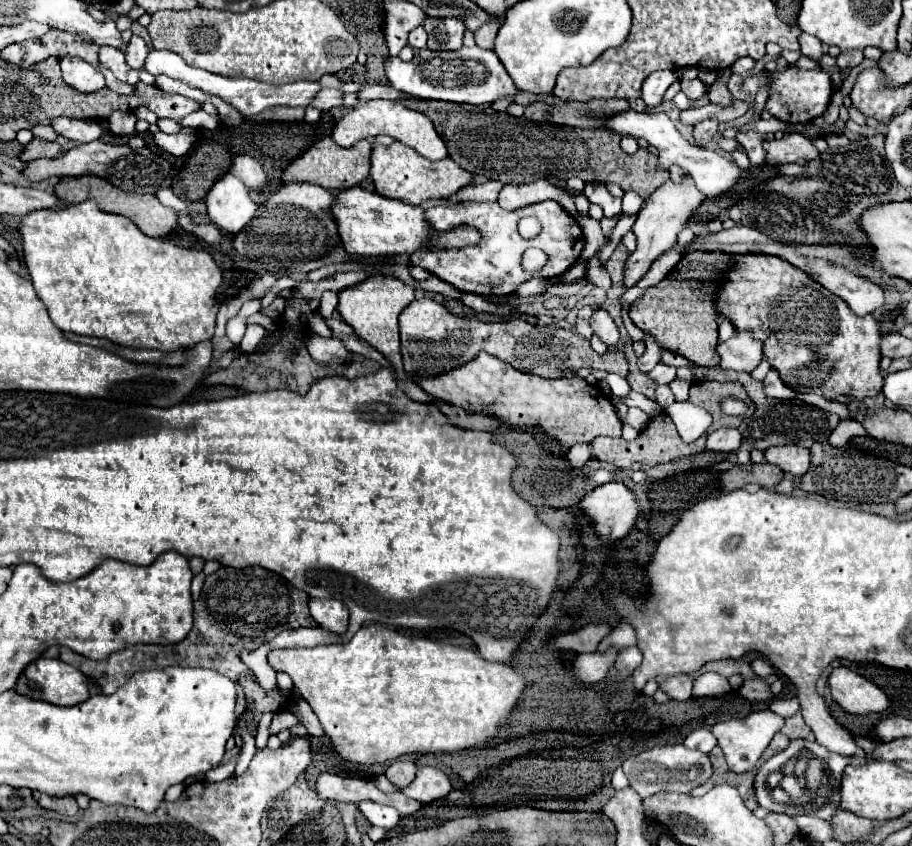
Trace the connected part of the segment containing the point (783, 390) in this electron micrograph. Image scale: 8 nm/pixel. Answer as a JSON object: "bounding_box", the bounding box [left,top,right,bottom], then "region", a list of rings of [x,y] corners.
{"bounding_box":[764,370,794,400],"region":[[[770,370],[764,380],[764,394],[768,398],[778,398],[778,400],[786,400],[786,398],[794,398],[794,390],[790,390],[788,386],[784,386],[784,382],[780,382],[780,376],[776,374],[776,370]]]}

